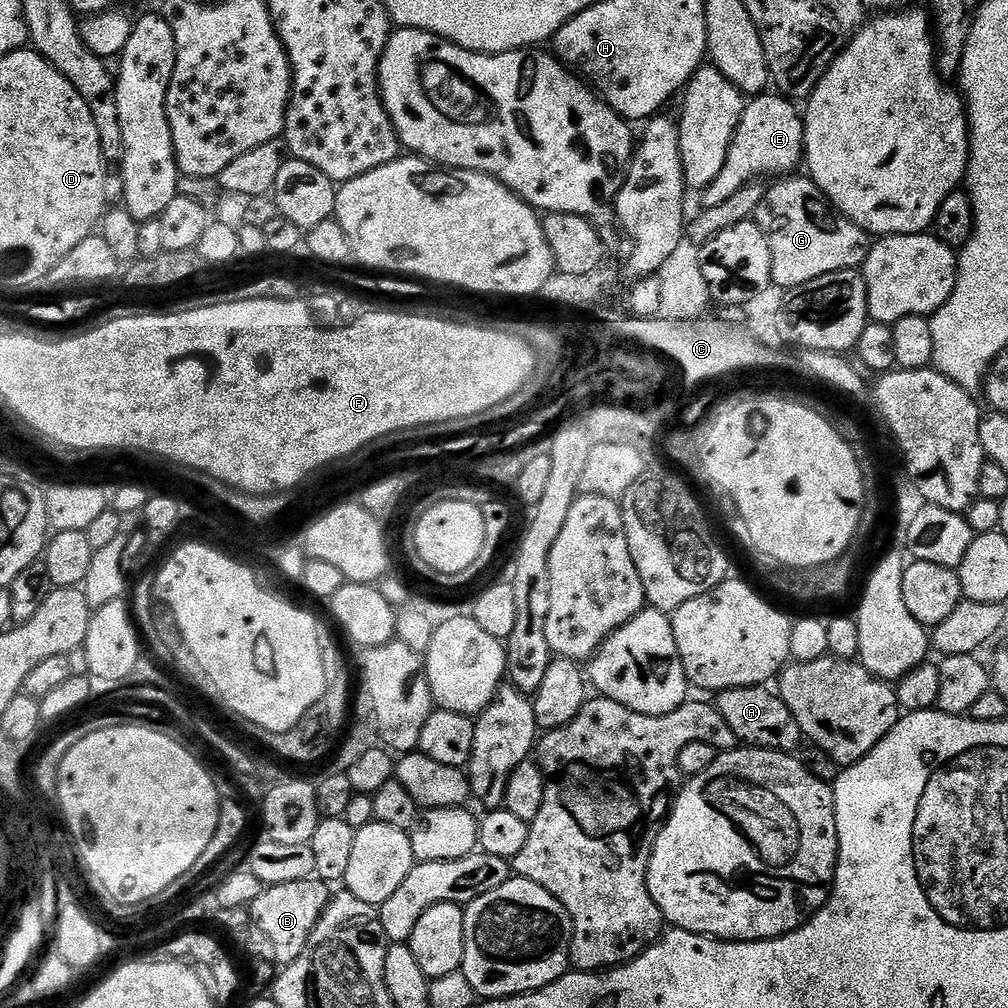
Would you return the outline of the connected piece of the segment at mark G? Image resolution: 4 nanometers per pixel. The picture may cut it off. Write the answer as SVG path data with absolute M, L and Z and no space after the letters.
M789 174L773 184L776 185L765 191L754 221L770 246L772 283L776 288L797 288L822 278L822 274L843 268L859 269L863 265L870 247L869 233L841 216L811 176Z

